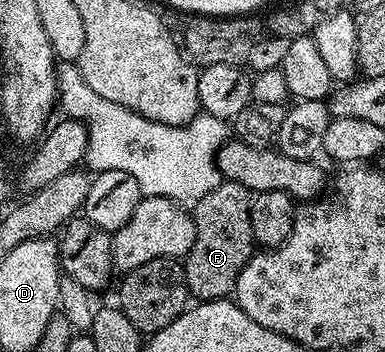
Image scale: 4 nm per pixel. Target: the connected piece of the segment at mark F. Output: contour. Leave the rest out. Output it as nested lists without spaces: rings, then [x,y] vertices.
[[[217,188],[191,211],[196,225],[194,244],[183,259],[188,293],[200,302],[219,302],[235,295],[238,276],[252,259],[254,239],[250,224],[252,198],[243,188]]]

